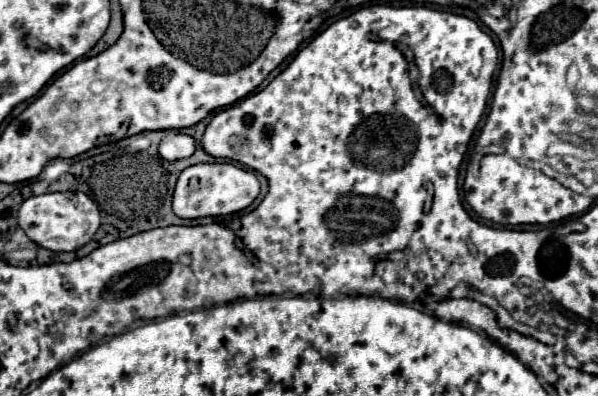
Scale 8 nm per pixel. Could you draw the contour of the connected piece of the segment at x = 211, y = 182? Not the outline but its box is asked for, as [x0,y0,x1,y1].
[172,162,260,218]

